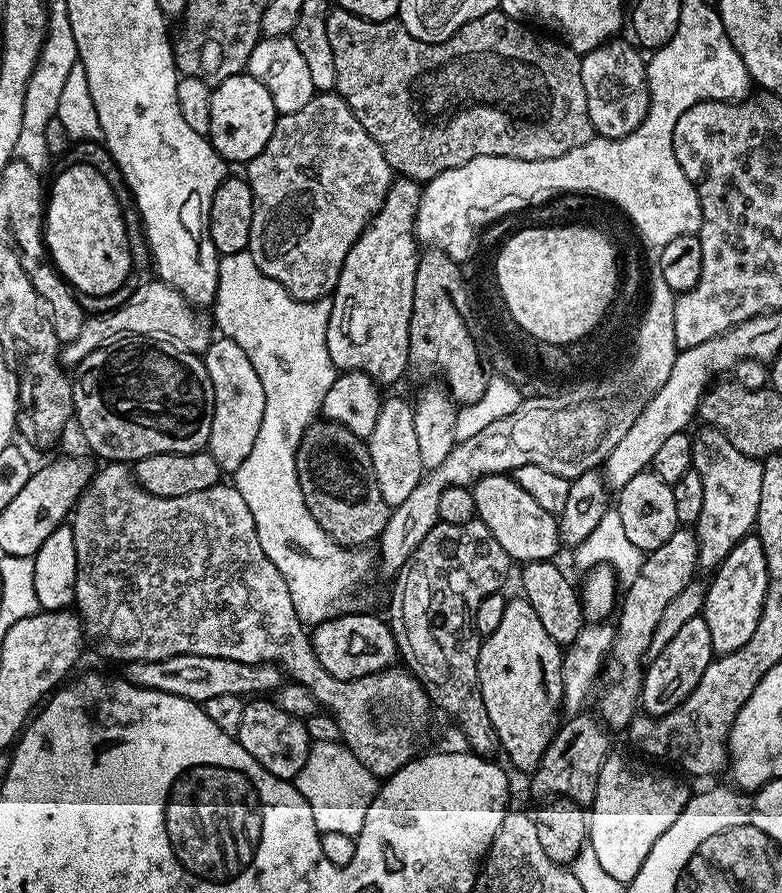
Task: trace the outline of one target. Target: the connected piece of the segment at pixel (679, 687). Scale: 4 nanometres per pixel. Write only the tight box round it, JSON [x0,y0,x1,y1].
[639,615,713,718]

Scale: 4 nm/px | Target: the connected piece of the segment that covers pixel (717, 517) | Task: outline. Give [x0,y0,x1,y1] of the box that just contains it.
[692,427,763,570]

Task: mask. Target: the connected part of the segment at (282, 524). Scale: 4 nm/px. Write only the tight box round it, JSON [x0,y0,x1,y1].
[210,250,345,626]

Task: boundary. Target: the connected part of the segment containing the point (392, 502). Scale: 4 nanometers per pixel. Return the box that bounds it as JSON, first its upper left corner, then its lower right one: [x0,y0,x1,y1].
[366,396,422,509]

